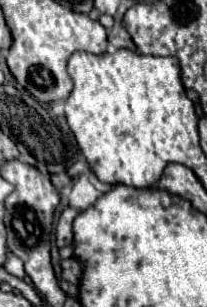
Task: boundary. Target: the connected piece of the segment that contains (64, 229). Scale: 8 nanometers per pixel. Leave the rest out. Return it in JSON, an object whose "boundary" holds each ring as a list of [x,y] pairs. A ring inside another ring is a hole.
{"boundary":[[[66,208],[62,212],[62,216],[56,224],[56,244],[58,244],[58,248],[64,248],[72,242],[72,222],[74,222],[78,212],[80,210],[74,210],[74,208]]]}

